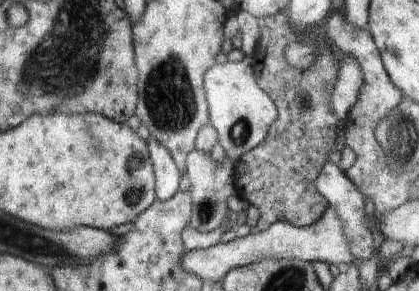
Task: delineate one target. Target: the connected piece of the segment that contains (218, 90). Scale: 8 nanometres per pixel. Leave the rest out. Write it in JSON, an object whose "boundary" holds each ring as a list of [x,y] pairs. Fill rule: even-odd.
{"boundary":[[[245,56],[240,62],[216,63],[203,76],[209,120],[224,148],[225,158],[232,160],[232,164],[238,164],[243,154],[262,144],[268,128],[278,118],[278,110],[256,82],[253,68],[254,56]]]}

